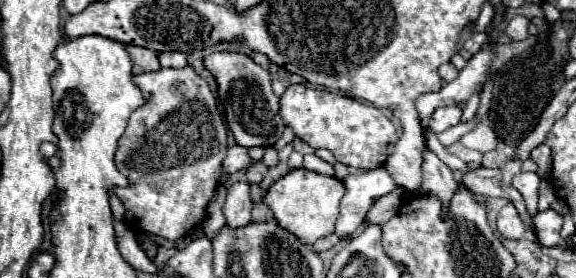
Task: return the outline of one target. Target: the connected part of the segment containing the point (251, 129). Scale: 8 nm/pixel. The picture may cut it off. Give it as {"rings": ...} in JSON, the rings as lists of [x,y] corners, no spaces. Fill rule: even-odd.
{"rings":[[[212,52],[204,58],[204,68],[210,70],[218,82],[218,96],[224,106],[226,122],[240,146],[272,146],[284,132],[280,118],[278,96],[272,92],[270,74],[242,52]]]}

